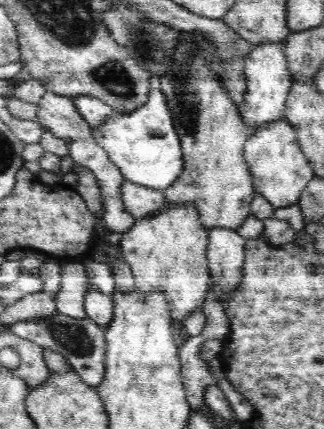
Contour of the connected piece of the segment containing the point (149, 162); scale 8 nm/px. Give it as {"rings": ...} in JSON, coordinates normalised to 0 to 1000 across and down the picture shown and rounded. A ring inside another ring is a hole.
{"rings":[[[466,168],[463,177],[457,233],[404,263],[349,261],[284,298],[284,317],[299,338],[333,357],[386,420],[481,445],[509,445],[552,417],[568,394],[568,368],[519,235],[494,205],[497,175]]]}

